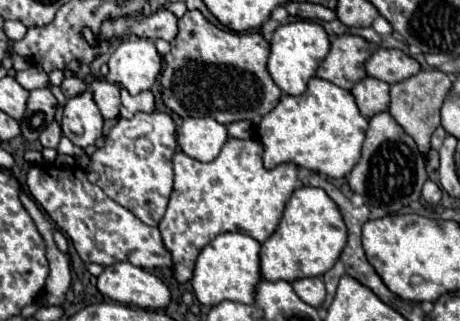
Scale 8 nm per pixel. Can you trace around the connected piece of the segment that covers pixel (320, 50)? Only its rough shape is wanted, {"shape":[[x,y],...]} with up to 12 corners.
{"shape":[[318,22],[276,28],[268,72],[298,96],[330,50]]}

